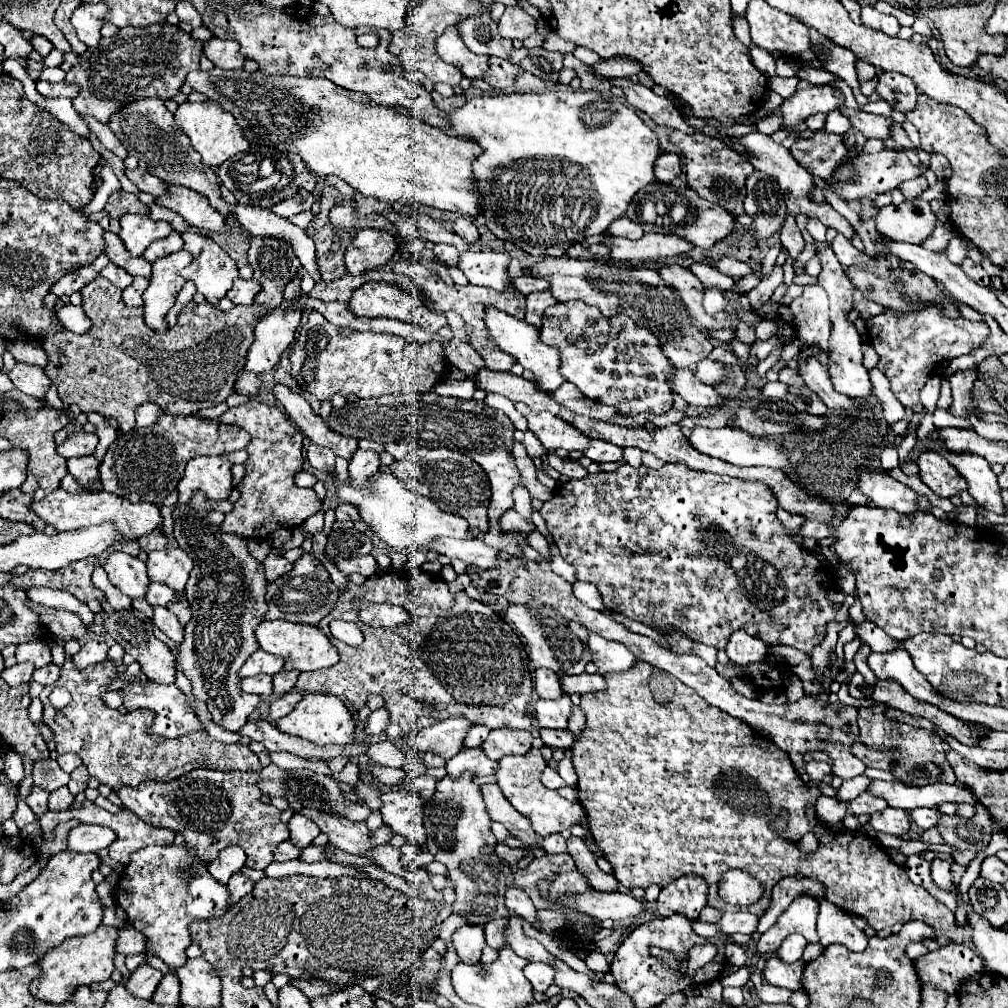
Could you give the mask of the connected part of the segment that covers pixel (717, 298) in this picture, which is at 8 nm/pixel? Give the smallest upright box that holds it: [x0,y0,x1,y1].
[704,289,730,315]

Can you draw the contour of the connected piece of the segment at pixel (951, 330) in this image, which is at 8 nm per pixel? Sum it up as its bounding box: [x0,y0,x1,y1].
[866,307,990,413]

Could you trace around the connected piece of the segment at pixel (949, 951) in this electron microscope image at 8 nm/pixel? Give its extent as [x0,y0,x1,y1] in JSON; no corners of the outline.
[916,943,982,993]

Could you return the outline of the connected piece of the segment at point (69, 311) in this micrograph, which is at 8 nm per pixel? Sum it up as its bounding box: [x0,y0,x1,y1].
[56,305,92,335]

